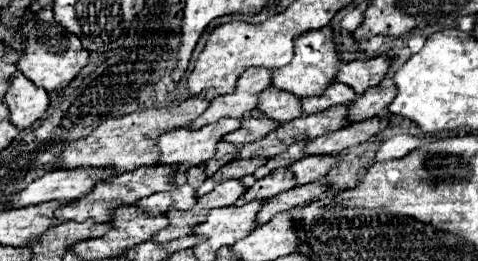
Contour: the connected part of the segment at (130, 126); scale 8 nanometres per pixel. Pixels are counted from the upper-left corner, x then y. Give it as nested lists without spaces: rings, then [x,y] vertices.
[[[199,94],[199,96],[187,98],[179,106],[169,106],[169,108],[161,108],[161,110],[151,108],[151,110],[133,112],[133,114],[127,114],[121,118],[107,118],[93,130],[91,136],[71,142],[61,152],[59,164],[65,170],[79,168],[79,166],[93,166],[93,168],[115,166],[117,174],[135,170],[139,166],[157,166],[159,164],[159,150],[155,150],[155,142],[157,142],[159,134],[189,126],[197,116],[201,116],[207,110],[207,106],[209,106],[209,102],[205,100],[205,96]]]

